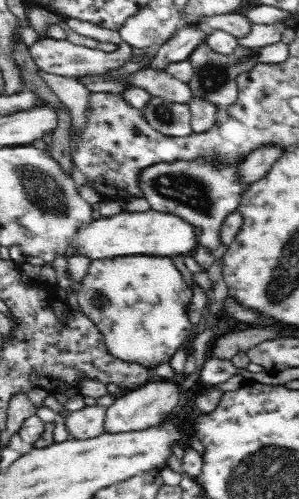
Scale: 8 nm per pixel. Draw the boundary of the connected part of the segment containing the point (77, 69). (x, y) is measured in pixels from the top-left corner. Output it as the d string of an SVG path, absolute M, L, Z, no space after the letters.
M53 38L38 39L35 44L27 48L36 66L51 74L59 76L80 77L89 73L101 74L112 68L120 67L124 62L134 59L131 47L124 41L119 48L112 52L104 52L87 46L75 46L67 40L53 40Z

